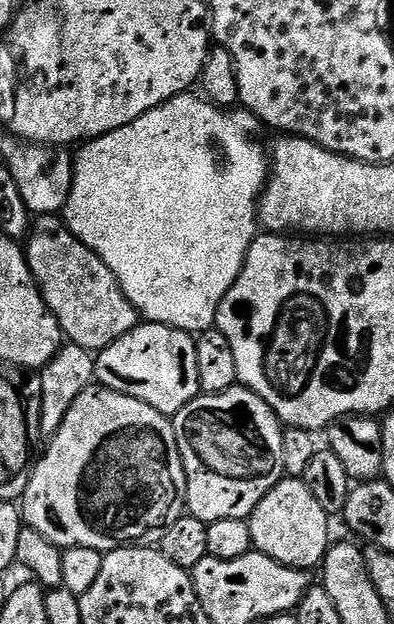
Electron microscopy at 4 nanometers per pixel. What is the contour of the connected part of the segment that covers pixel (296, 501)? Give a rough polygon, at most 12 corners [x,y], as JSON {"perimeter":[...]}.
{"perimeter":[[282,478],[247,521],[256,553],[306,572],[324,563],[331,515]]}

